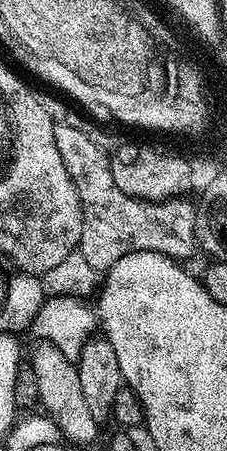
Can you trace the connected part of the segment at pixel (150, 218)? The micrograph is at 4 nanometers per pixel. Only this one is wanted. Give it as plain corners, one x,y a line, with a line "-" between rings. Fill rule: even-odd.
57,124
54,128
54,140
58,144
58,152
62,152
62,160
70,172
84,209
84,223
78,251
83,254
89,264
99,272
107,271
122,256
130,252
158,252
173,260
185,260
192,253
197,253
196,241
196,206
188,203
187,197
169,198
167,202
144,202
140,198
131,198
114,184
112,166
104,166
104,158
100,158
100,150
88,142
91,133
80,131
76,126

